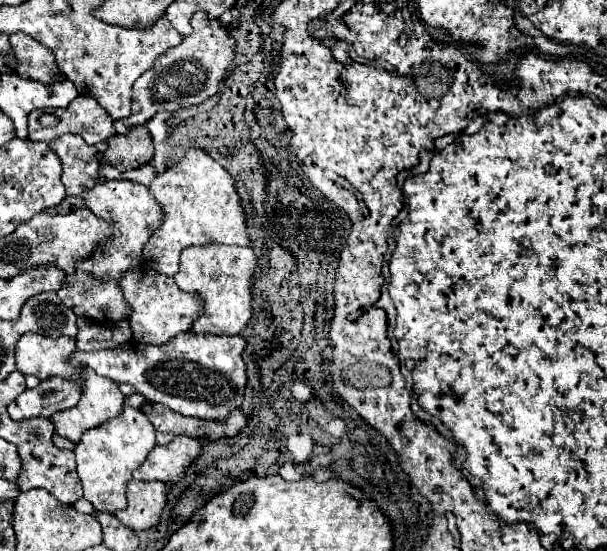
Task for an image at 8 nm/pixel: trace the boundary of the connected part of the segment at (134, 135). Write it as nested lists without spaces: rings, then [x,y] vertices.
[[[145,125],[129,127],[123,135],[113,135],[107,143],[107,151],[101,153],[101,163],[113,165],[115,169],[129,171],[147,165],[153,159],[153,141]]]

